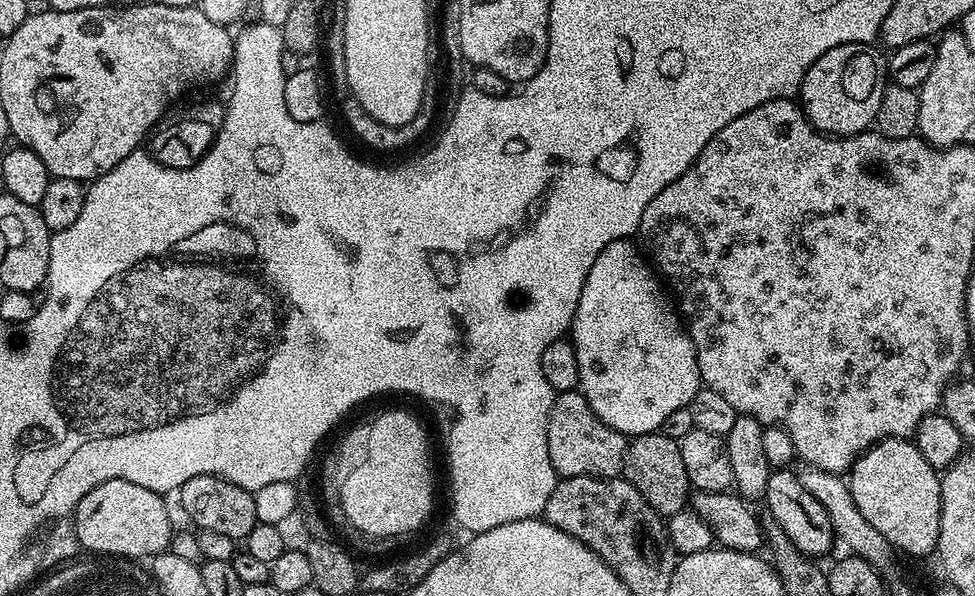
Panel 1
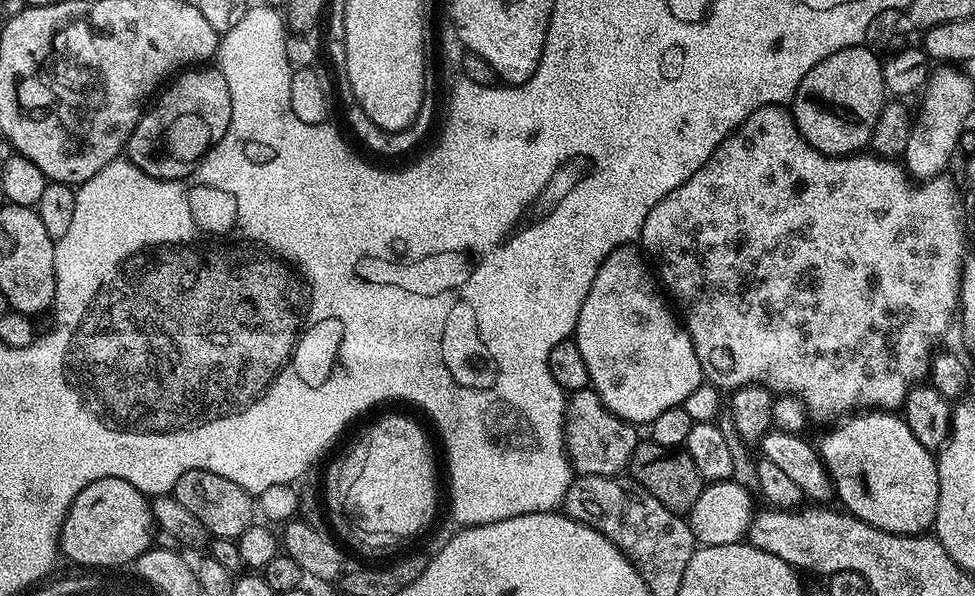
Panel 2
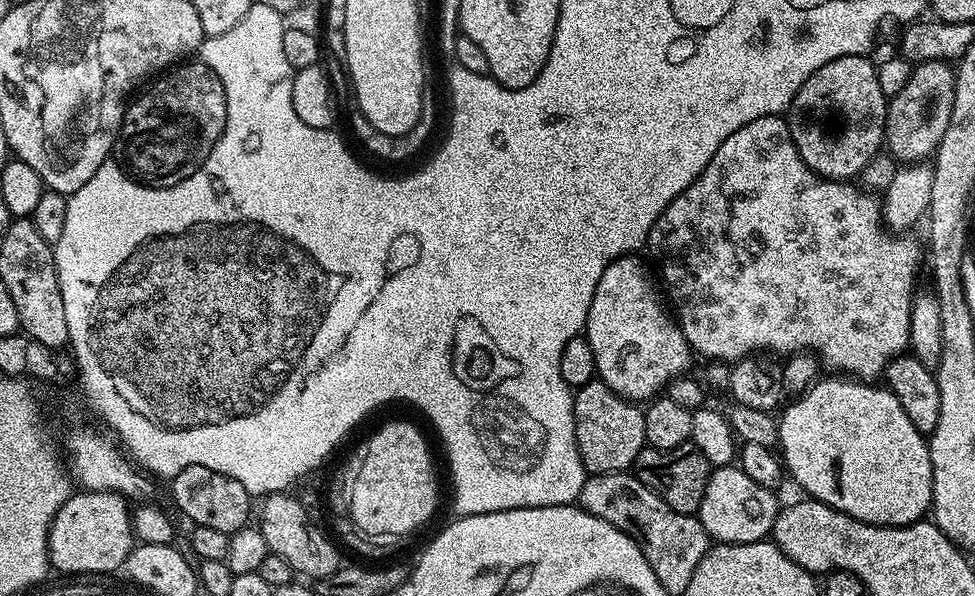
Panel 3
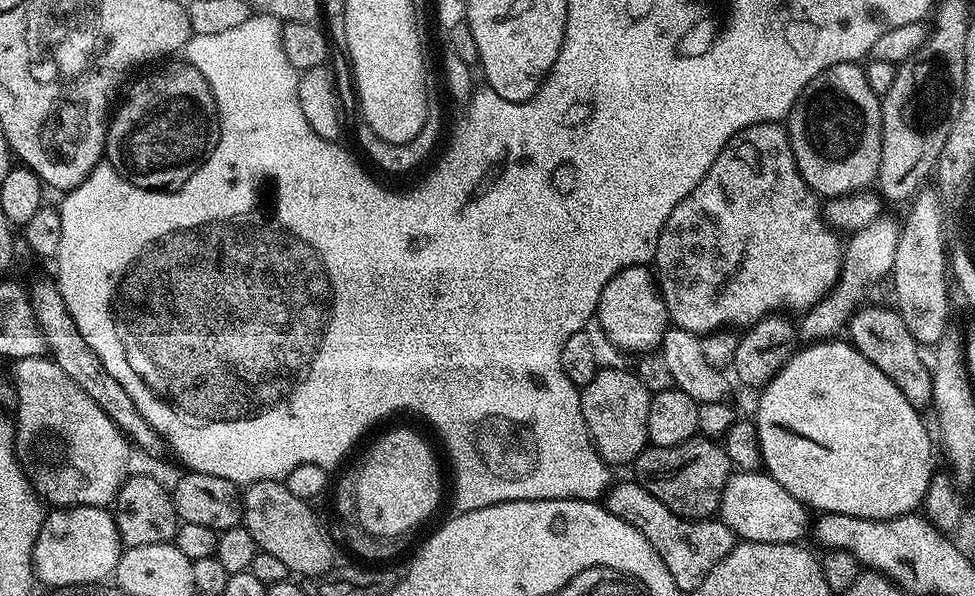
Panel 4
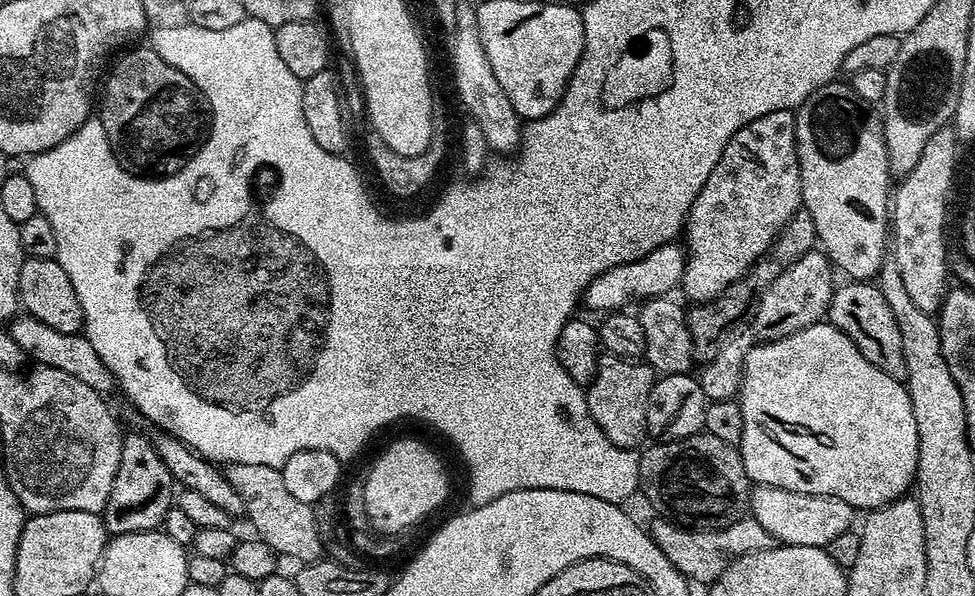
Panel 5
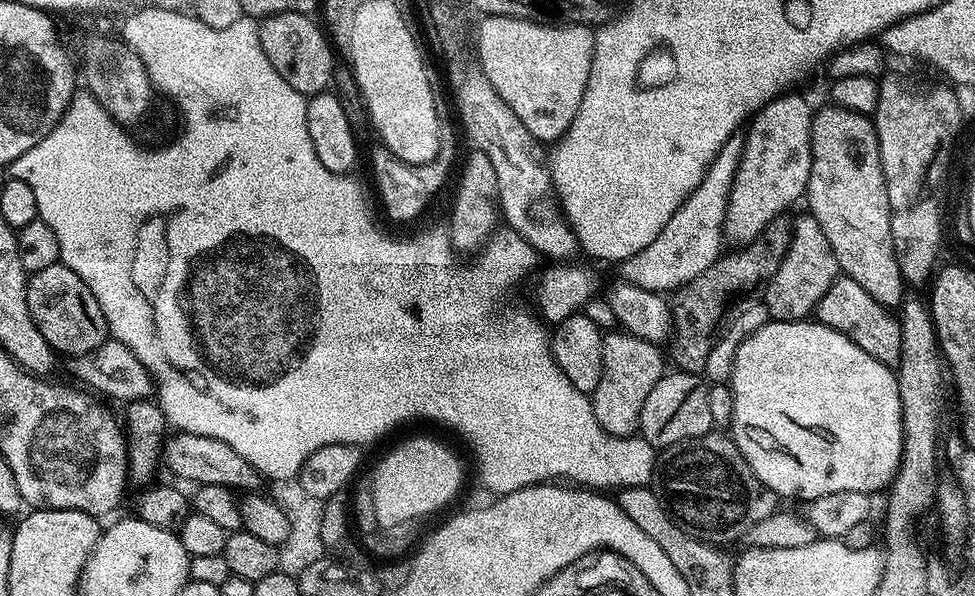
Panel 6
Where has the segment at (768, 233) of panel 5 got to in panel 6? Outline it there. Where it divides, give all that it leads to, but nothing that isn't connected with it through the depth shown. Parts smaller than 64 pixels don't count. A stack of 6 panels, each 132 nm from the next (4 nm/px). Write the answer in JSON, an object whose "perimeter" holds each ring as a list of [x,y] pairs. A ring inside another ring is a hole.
{"perimeter":[[[785,94],[771,100],[767,106],[761,108],[755,116],[751,117],[747,125],[748,132],[744,136],[744,148],[740,154],[738,170],[732,179],[728,194],[728,205],[724,214],[722,236],[725,241],[733,240],[736,246],[743,246],[758,238],[762,230],[774,218],[785,215],[788,207],[796,199],[803,197],[808,191],[810,166],[812,165],[812,117],[813,105],[808,105],[800,96]]]}

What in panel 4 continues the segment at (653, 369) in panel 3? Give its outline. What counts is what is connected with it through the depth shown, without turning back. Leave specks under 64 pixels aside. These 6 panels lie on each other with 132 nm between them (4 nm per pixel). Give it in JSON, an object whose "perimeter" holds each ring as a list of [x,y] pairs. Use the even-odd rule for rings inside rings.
{"perimeter":[[[644,266],[622,270],[614,274],[610,282],[606,282],[606,290],[602,290],[595,319],[600,320],[601,330],[618,347],[629,348],[630,351],[636,352],[635,354],[655,349],[659,345],[660,337],[664,335],[665,328],[670,324],[655,275]]]}

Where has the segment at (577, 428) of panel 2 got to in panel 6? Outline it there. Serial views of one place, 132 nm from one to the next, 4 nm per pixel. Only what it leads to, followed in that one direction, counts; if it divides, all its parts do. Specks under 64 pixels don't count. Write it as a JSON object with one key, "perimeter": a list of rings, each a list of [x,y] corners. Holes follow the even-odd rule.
{"perimeter":[[[612,330],[604,336],[604,369],[590,399],[594,418],[598,418],[598,426],[602,426],[606,434],[625,437],[639,433],[642,406],[646,406],[650,390],[654,390],[654,386],[666,374],[666,356],[660,351],[657,345],[630,336],[623,330]]]}

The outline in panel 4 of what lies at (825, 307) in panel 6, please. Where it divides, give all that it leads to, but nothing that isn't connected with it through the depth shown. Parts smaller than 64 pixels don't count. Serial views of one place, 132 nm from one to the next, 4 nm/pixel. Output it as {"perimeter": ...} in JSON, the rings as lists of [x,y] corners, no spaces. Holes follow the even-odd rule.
{"perimeter":[[[868,307],[857,308],[848,322],[846,332],[847,335],[852,335],[852,347],[859,350],[870,362],[874,362],[874,366],[878,366],[878,370],[882,370],[882,374],[886,374],[886,378],[890,378],[890,382],[894,382],[894,386],[898,386],[898,390],[906,394],[906,398],[915,408],[924,410],[932,402],[932,370],[926,360],[920,357],[921,345],[916,343],[910,330],[906,330],[906,322],[902,322],[895,307]]]}

